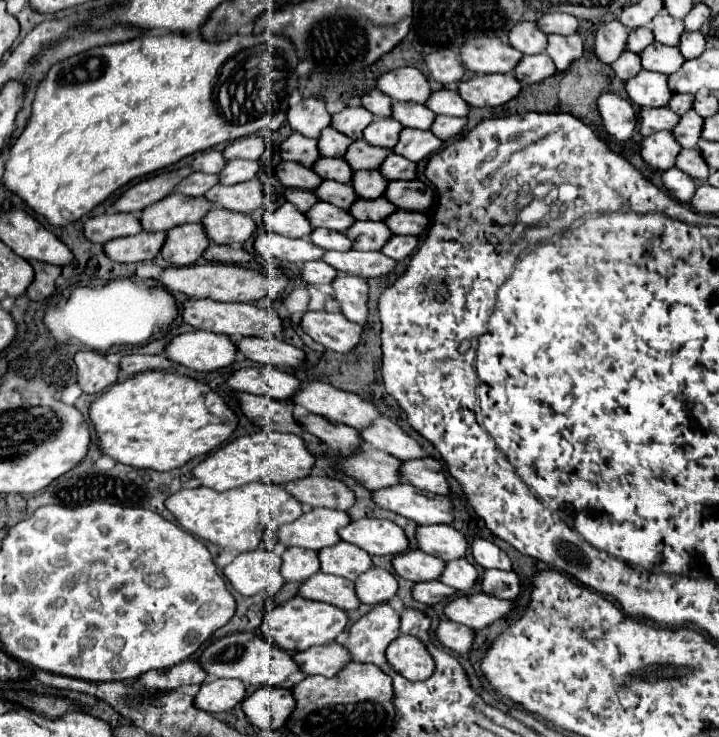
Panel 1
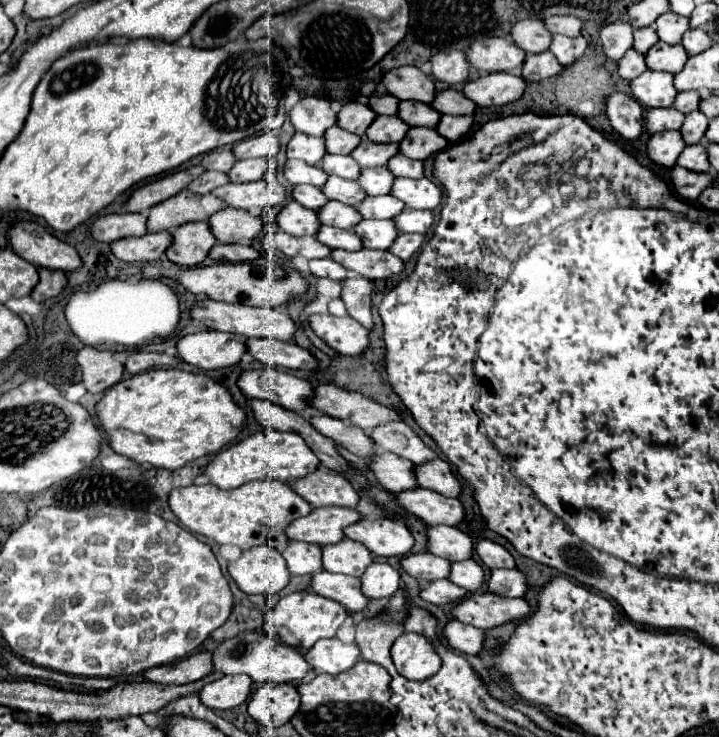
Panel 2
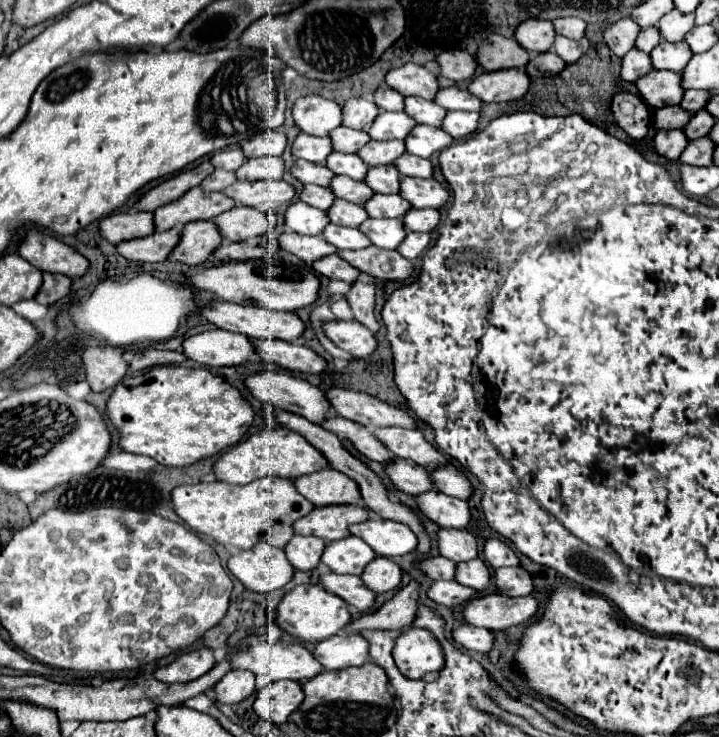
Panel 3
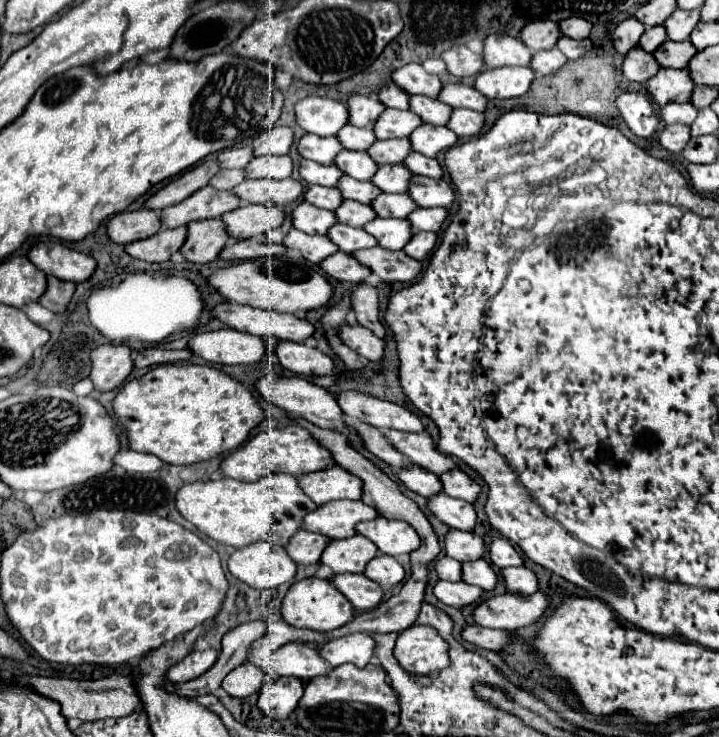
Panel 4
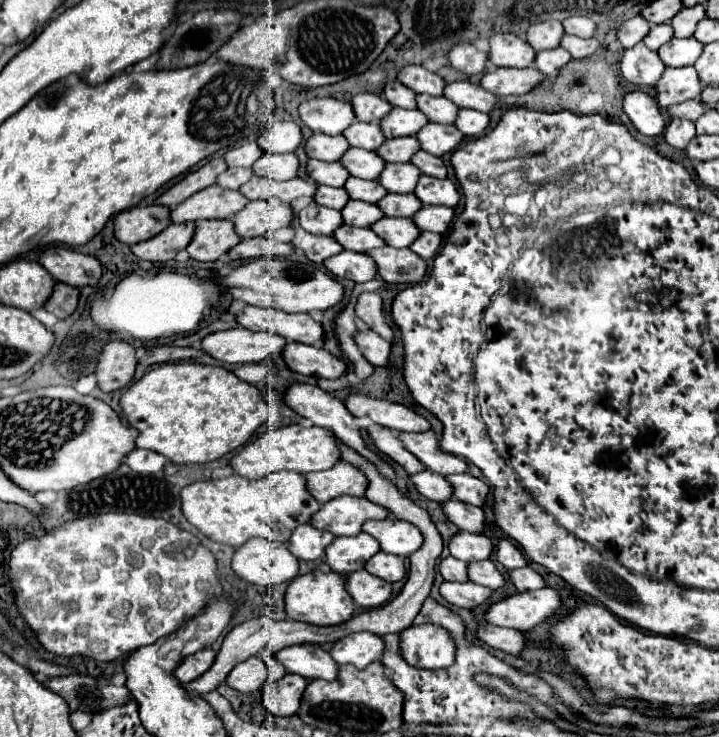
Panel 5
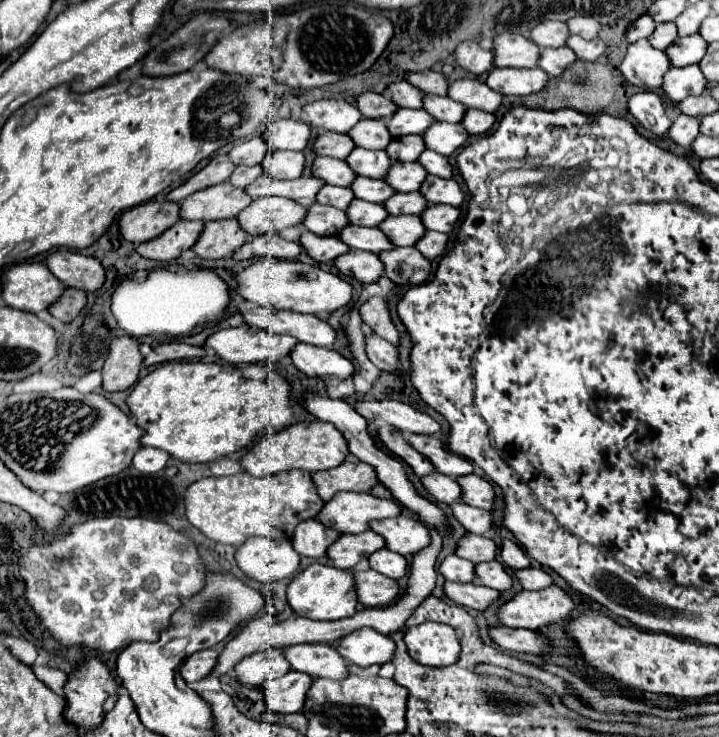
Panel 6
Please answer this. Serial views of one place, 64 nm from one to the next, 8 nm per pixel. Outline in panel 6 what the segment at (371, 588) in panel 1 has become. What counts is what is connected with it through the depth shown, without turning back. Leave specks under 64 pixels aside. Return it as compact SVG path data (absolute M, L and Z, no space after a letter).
M382 548L382 550L374 552L374 554L368 558L368 562L370 562L370 568L372 568L372 570L376 570L376 572L392 578L392 580L402 578L402 576L406 574L406 566L408 566L408 562L406 562L404 556L392 552L392 550L388 550L388 548Z

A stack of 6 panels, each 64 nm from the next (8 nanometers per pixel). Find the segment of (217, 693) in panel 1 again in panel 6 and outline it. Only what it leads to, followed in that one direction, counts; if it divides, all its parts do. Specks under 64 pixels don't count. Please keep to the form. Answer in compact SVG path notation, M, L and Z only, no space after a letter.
M256 652L246 656L234 666L234 676L242 686L260 688L266 680L278 678L290 672L290 664L284 660L284 654L278 652Z

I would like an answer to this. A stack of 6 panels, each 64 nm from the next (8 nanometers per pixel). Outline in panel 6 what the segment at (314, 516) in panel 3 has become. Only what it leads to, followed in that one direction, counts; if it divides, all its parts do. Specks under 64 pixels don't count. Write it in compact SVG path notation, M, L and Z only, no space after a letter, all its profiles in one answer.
M340 492L318 512L316 520L340 534L360 534L376 518L394 518L400 508L392 500L374 500L368 492Z

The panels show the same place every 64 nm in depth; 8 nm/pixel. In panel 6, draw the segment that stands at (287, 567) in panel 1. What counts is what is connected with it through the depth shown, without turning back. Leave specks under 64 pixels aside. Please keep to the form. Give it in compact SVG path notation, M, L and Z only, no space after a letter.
M306 520L296 526L292 536L292 546L300 556L320 558L326 554L328 546L338 540L338 532L332 532L330 528L324 528L318 520Z

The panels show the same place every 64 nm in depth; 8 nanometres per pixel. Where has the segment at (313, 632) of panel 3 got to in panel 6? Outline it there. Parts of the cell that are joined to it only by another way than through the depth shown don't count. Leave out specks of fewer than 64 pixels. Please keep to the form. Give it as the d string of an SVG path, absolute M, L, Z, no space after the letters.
M312 564L304 572L296 574L288 584L288 604L296 616L310 620L340 620L356 612L356 592L352 592L352 572L344 572L332 566Z

